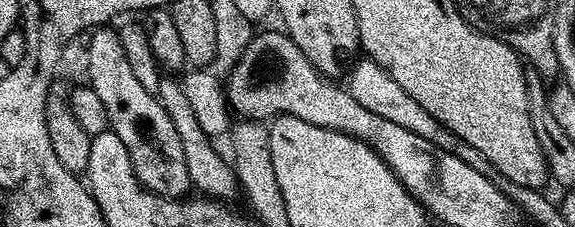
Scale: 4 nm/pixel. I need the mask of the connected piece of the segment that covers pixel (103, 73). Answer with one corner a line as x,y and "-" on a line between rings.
103,25
89,36
90,44
86,47
86,75
88,86
96,89
100,102
108,113
109,130
124,141
132,169
143,188
163,195
166,199
180,199
191,194
192,188
188,177
188,164
184,162
184,148
180,145
180,136
172,125
172,117
164,113
157,95
148,93
132,73
132,64
120,45
120,37
113,26

